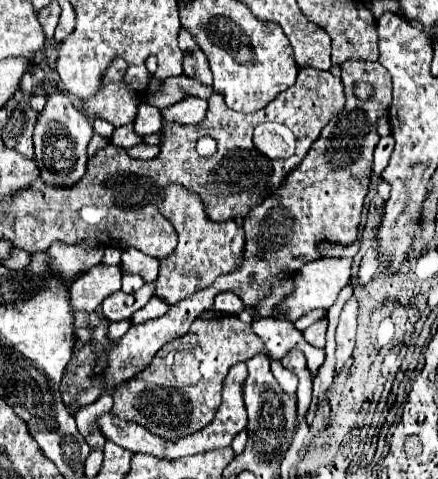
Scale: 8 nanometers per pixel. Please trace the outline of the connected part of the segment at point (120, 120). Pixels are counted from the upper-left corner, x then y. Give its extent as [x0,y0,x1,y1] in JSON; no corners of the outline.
[84,59,140,127]

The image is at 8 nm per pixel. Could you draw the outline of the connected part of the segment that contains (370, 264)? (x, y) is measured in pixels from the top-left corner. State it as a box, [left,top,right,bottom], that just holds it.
[358,249,378,287]

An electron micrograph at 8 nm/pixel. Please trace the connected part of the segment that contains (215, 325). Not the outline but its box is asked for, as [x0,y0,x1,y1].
[110,317,264,441]

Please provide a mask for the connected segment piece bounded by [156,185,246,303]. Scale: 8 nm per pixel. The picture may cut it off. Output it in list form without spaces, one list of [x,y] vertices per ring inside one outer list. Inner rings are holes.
[[[168,185],[164,189],[160,209],[168,217],[178,233],[178,247],[172,255],[160,259],[160,273],[156,283],[156,295],[168,303],[178,303],[192,293],[214,283],[216,277],[236,271],[244,261],[244,229],[234,220],[224,223],[208,221],[204,205],[196,193],[188,193],[180,185]]]

